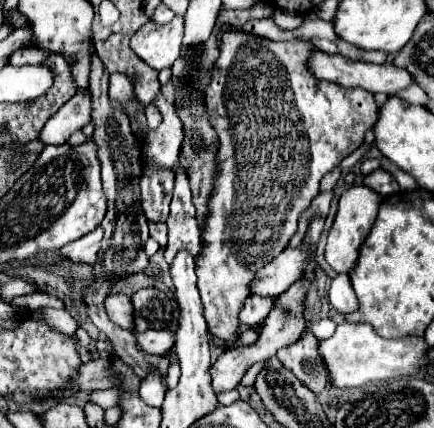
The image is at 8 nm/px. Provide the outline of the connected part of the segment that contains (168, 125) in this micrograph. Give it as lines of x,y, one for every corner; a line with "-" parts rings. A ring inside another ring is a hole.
159,94
153,104
163,114
163,122
159,124
159,128
147,132
143,142
143,154
145,154
145,160
153,160
157,168
173,170
179,162
183,124
175,114
175,106
169,104
163,94

